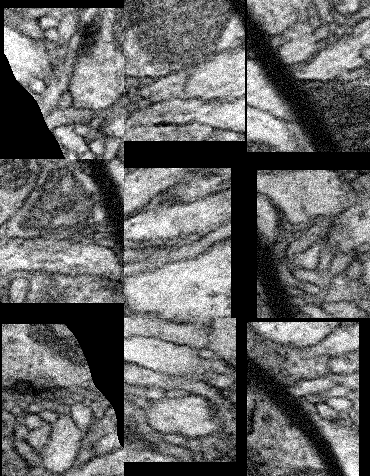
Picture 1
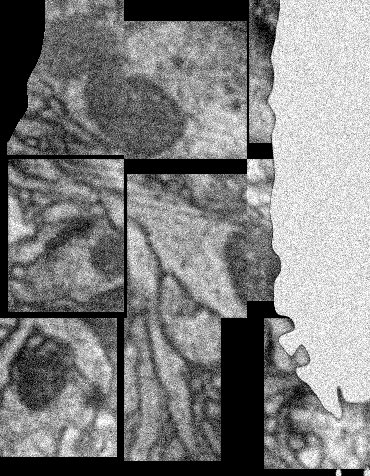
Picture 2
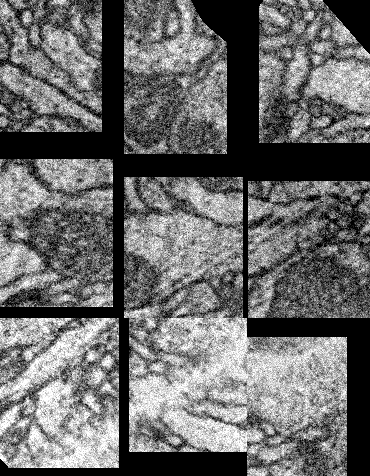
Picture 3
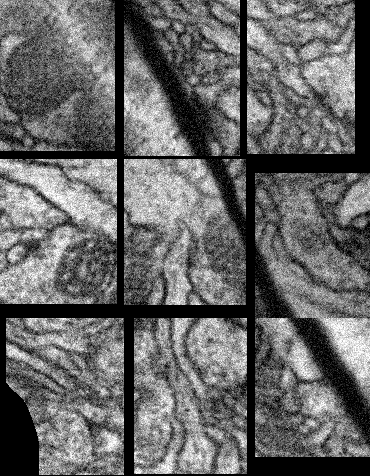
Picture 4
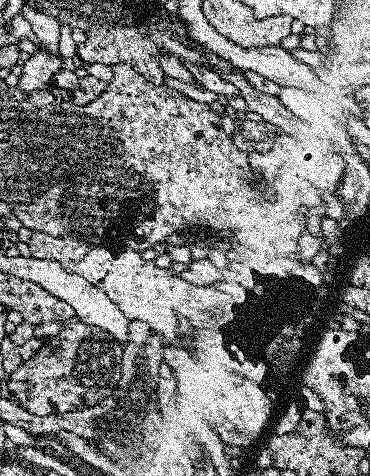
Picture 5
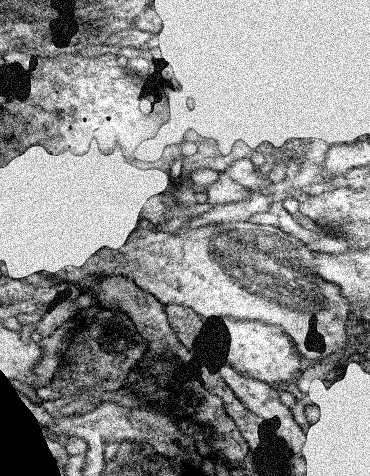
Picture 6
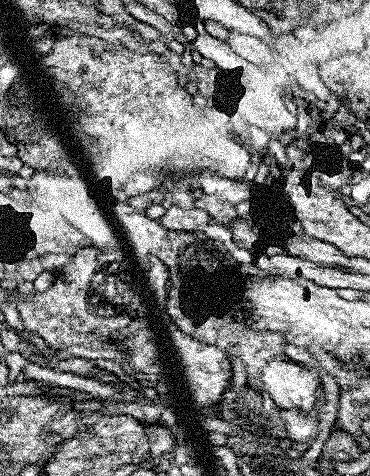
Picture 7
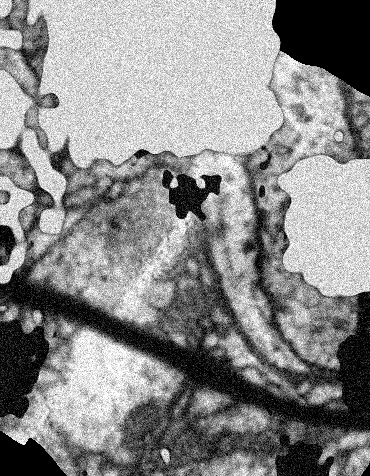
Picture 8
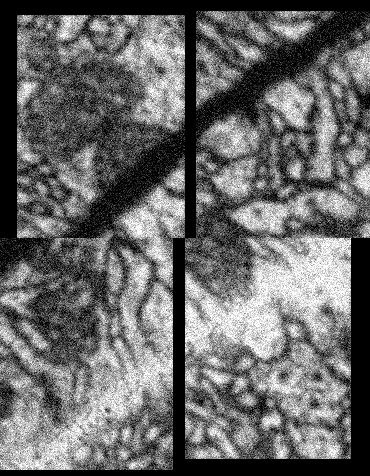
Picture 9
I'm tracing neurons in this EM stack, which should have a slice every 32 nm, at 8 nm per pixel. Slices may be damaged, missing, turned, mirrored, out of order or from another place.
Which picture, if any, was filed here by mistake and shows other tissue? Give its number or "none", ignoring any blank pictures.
8

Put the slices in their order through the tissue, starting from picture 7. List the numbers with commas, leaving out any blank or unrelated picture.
7, 4, 5, 9, 1, 3, 2, 6

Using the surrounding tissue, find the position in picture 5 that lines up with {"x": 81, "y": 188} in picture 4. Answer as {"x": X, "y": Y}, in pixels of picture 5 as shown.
{"x": 80, "y": 282}

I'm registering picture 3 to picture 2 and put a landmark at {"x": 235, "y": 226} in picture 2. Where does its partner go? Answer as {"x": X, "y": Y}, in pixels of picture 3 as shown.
{"x": 157, "y": 291}

